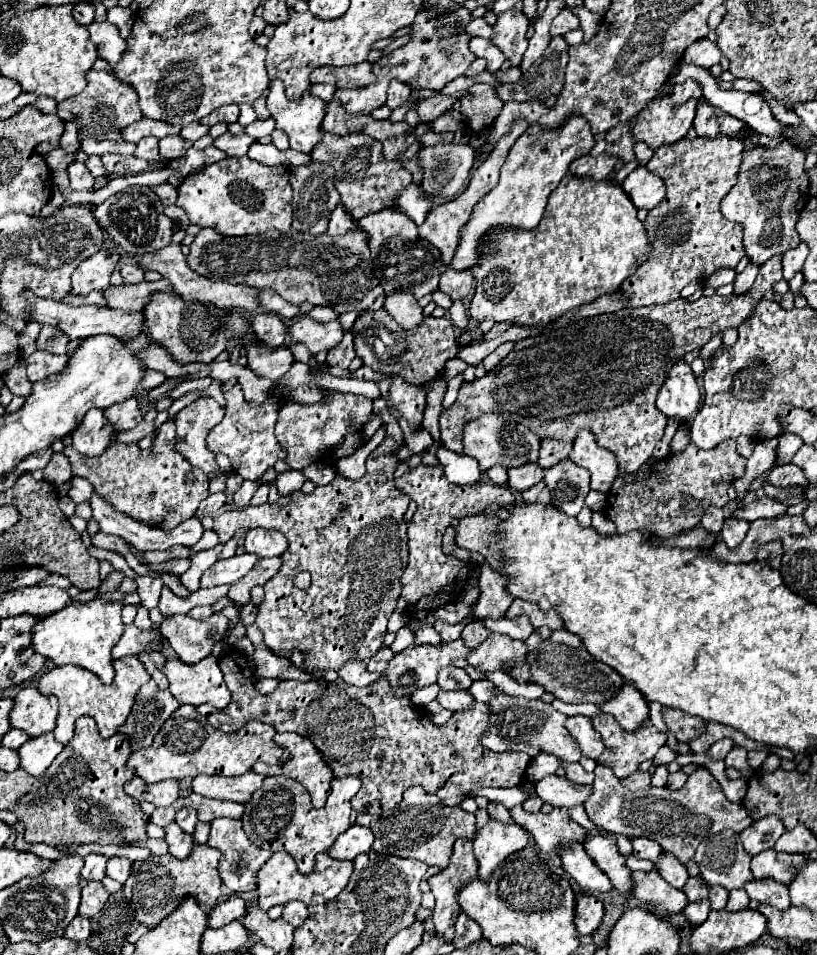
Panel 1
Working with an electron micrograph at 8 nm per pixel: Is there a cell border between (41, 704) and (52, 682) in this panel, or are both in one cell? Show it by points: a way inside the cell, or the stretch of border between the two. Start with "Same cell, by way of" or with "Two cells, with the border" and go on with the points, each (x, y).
Two cells, with the border (36, 686), (36, 688), (41, 693), (44, 693), (45, 695), (54, 695), (58, 699), (58, 715), (56, 720), (56, 727), (52, 730), (52, 732)

